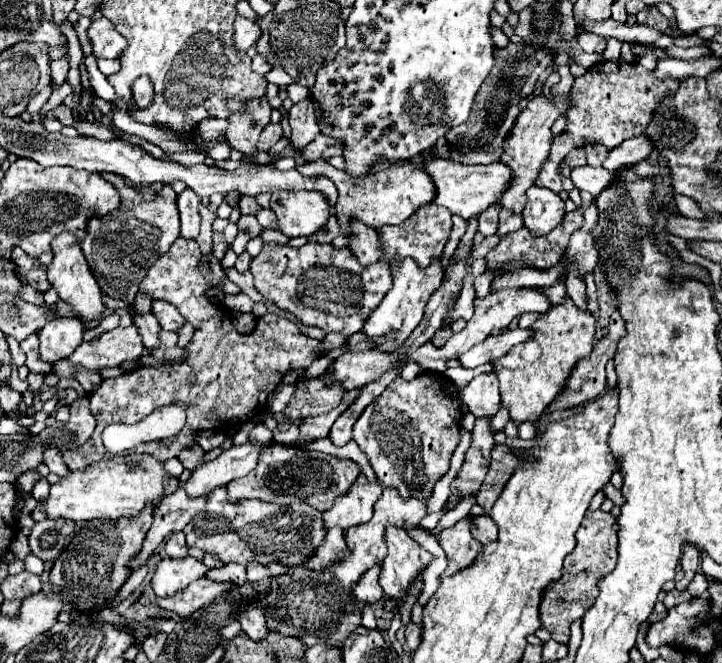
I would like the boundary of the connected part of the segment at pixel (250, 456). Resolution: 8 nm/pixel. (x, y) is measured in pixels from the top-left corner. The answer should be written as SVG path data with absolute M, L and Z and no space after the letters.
M263 444L233 446L229 450L223 450L215 460L205 462L191 470L191 478L183 486L187 496L189 498L207 496L207 492L219 488L221 484L229 484L233 478L247 476L247 472L255 468L259 448L263 448Z

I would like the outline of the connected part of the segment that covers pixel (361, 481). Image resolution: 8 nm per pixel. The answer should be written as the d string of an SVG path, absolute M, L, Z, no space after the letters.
M363 474L355 480L355 484L347 490L347 494L339 496L329 510L323 512L323 522L327 528L339 526L343 530L365 524L373 516L373 504L379 500L383 488L379 484L369 482Z

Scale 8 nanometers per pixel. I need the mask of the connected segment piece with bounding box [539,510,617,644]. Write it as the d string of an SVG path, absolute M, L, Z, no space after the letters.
M595 510L587 512L581 522L581 534L577 534L577 546L567 558L563 560L563 578L555 582L545 594L539 608L539 618L543 628L551 632L555 642L567 644L569 642L569 626L573 620L583 618L583 614L591 608L595 598L599 596L597 582L599 578L607 576L617 564L617 536L615 536L617 518L611 512Z

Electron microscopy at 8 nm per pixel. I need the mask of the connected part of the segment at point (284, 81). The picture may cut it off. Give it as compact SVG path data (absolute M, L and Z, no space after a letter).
M273 68L273 70L270 70L267 74L265 74L265 79L268 83L273 83L278 85L279 87L282 87L284 85L290 85L291 82L293 82L293 78L283 70L283 68Z

